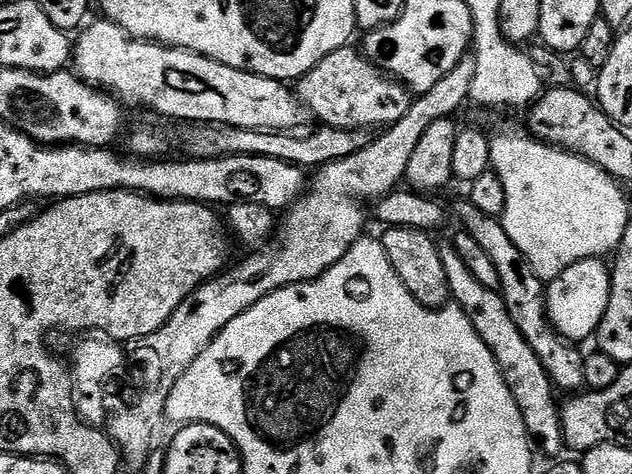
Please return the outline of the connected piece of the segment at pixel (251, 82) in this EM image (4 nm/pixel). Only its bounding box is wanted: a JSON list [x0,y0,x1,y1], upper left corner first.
[71,19,307,133]

